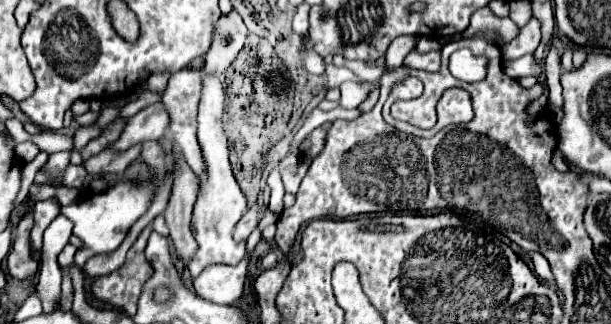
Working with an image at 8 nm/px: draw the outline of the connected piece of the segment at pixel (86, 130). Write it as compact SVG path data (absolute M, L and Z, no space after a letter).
M96 125L80 127L80 129L76 131L76 135L74 135L74 149L76 149L76 151L80 151L88 141L96 139L104 129L106 129L106 127L96 127Z

